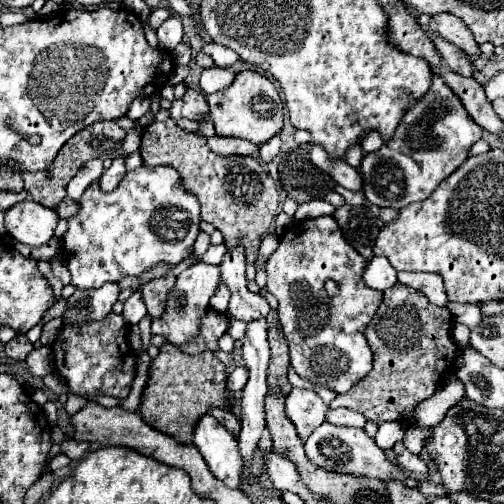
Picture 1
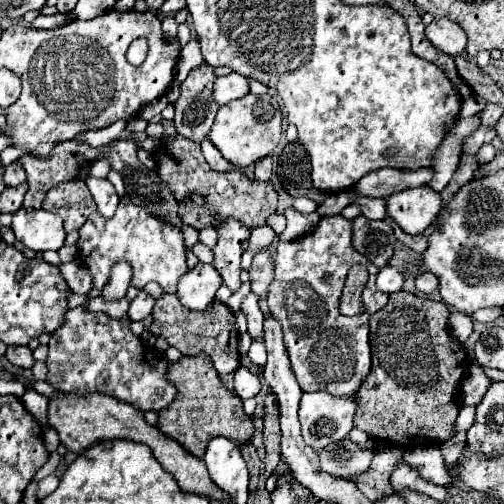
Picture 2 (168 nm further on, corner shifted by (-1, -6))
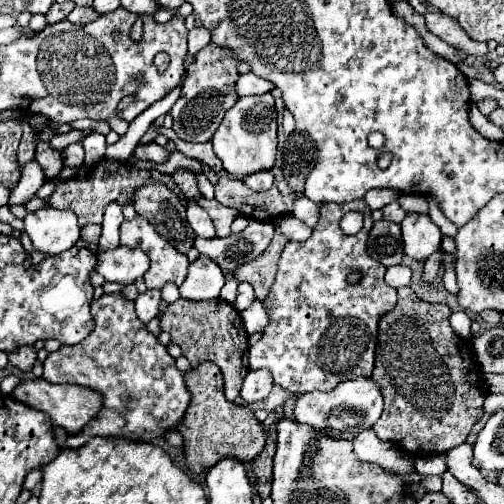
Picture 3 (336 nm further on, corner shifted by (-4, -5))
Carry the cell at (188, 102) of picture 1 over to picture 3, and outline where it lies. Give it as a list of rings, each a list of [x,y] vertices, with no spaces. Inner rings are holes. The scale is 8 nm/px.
[[[208,43],[204,49],[198,51],[196,63],[186,69],[180,99],[170,109],[170,115],[174,119],[174,131],[182,141],[206,143],[212,139],[226,111],[238,101],[238,93],[236,93],[236,81],[240,77],[238,61],[240,59],[234,57],[232,49],[224,49],[212,43]]]

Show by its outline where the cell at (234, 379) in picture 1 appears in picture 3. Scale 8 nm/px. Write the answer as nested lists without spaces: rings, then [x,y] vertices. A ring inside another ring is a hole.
[[[258,369],[258,371],[250,371],[244,377],[244,385],[242,385],[242,399],[246,403],[254,403],[260,399],[266,399],[272,391],[272,373],[268,373],[268,369]]]

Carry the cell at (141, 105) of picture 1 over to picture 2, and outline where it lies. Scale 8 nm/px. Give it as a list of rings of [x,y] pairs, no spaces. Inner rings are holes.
[[[117,120],[107,128],[101,130],[91,130],[85,134],[79,134],[75,140],[83,140],[83,142],[93,142],[93,146],[103,146],[103,144],[111,144],[127,126],[127,120]]]

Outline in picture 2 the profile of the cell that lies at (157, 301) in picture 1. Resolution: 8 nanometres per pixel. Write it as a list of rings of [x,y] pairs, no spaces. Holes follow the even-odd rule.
[[[163,294],[155,300],[151,316],[151,332],[155,336],[163,336],[169,342],[169,346],[175,346],[183,356],[209,354],[219,374],[227,374],[239,368],[239,332],[235,328],[235,316],[225,304],[215,300],[213,306],[209,306],[205,312],[193,312],[179,302],[177,294]]]

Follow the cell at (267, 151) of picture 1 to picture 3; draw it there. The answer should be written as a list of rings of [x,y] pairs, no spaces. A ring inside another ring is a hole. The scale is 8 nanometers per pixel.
[[[262,171],[262,173],[256,173],[256,175],[248,175],[244,179],[244,183],[254,189],[254,191],[266,191],[272,187],[272,181],[274,181],[274,175],[272,171]]]

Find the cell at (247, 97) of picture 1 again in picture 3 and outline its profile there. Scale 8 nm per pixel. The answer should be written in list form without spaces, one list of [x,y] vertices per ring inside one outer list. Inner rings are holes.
[[[254,95],[254,97],[240,97],[236,105],[226,113],[224,121],[216,129],[212,137],[214,153],[222,161],[222,167],[232,177],[244,179],[246,175],[268,171],[274,167],[276,161],[276,109],[274,97]]]

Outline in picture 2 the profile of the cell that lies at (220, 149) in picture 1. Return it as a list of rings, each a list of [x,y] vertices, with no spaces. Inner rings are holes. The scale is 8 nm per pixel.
[[[205,138],[201,142],[201,146],[203,146],[203,156],[205,156],[205,160],[209,162],[209,166],[213,170],[217,170],[217,172],[229,172],[229,170],[233,170],[233,164],[225,162],[225,158],[221,158],[221,154],[213,146],[213,142],[209,142],[209,138]]]

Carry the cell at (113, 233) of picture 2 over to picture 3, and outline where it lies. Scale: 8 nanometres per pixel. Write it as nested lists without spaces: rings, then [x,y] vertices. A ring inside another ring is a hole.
[[[140,215],[132,221],[124,221],[120,227],[122,245],[126,247],[142,247],[150,255],[150,269],[144,275],[148,289],[162,289],[166,283],[182,285],[186,279],[188,259],[178,253],[164,237],[156,233],[156,229]]]

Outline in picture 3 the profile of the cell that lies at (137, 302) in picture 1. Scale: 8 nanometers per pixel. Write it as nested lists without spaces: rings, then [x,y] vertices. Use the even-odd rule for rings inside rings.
[[[148,289],[136,299],[136,313],[144,323],[160,315],[158,307],[160,307],[160,289]]]

